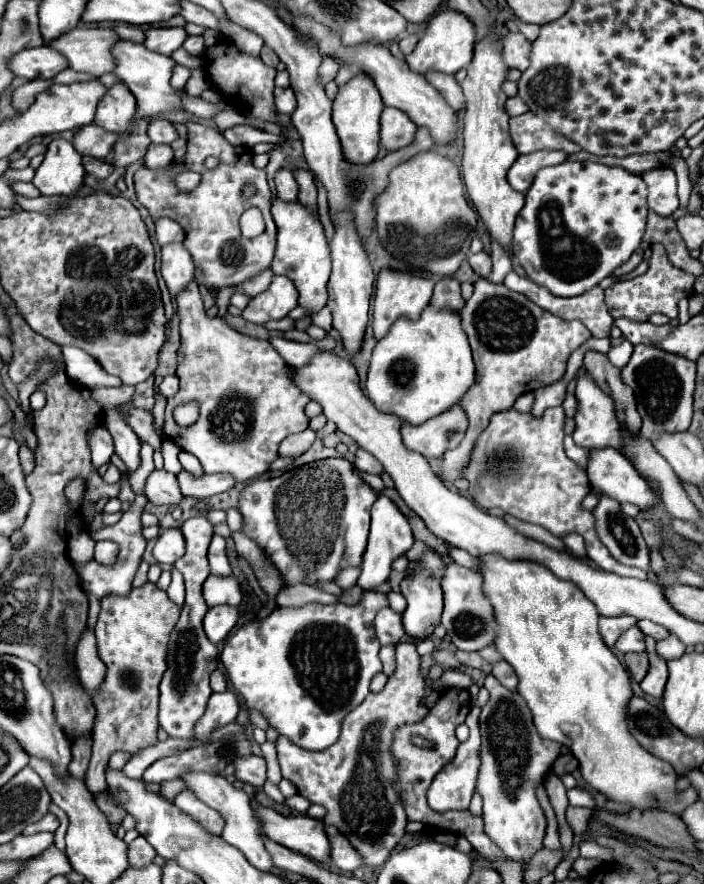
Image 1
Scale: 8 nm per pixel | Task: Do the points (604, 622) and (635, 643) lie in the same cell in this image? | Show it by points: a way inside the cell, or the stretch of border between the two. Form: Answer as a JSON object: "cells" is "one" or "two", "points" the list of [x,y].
{"cells":"two","points":[[614,649],[614,645],[618,642],[619,636],[621,636],[621,634],[625,630],[631,628],[631,626],[636,625]]}

